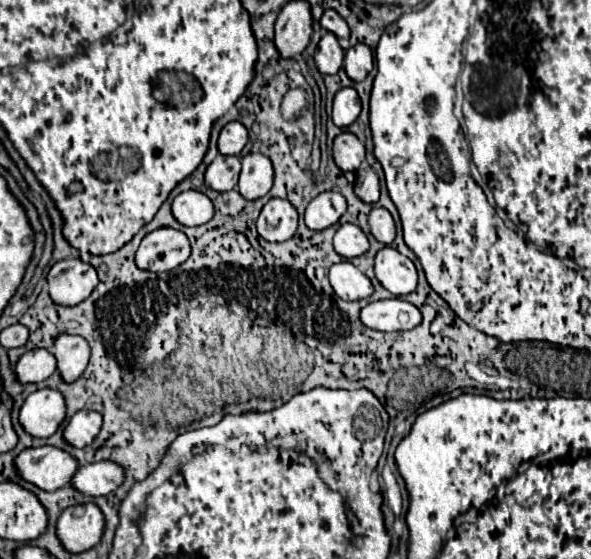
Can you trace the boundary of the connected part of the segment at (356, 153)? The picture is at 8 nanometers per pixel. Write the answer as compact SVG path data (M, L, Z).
M342 132L334 138L332 154L340 170L356 172L364 160L364 144L352 132Z

